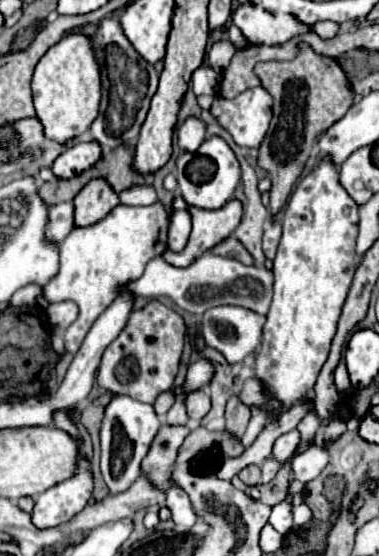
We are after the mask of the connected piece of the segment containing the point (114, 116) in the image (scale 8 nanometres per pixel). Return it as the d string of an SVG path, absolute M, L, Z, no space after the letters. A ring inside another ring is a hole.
M117 16L103 18L97 24L95 34L89 36L89 40L91 40L91 46L93 46L95 54L99 54L101 48L103 48L101 62L97 58L97 64L99 64L99 70L101 70L101 84L103 84L101 110L99 110L97 120L89 128L89 138L99 142L103 148L119 148L119 146L133 148L133 144L137 140L137 134L139 134L139 126L143 124L143 120L139 122L139 116L135 116L137 108L139 108L139 112L143 112L145 106L149 106L149 100L153 98L153 94L157 90L159 74L155 72L155 66L145 62L135 52L131 42L127 42L127 36L123 34L120 18ZM129 54L133 54L135 60L129 58Z

